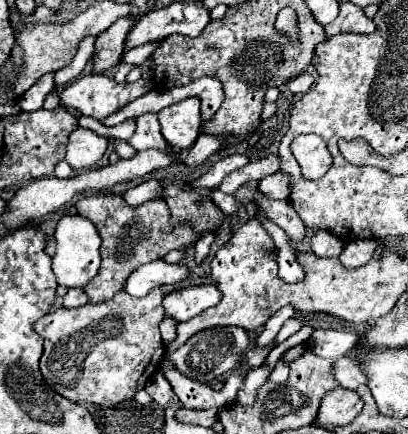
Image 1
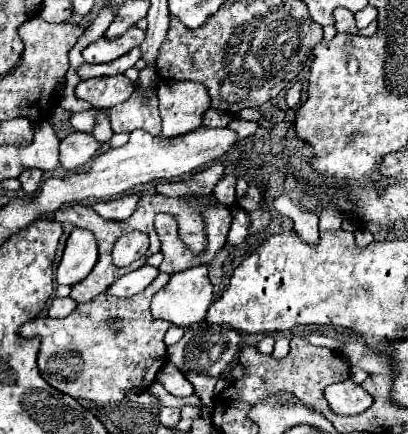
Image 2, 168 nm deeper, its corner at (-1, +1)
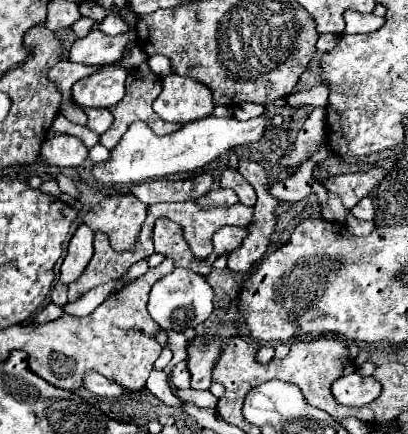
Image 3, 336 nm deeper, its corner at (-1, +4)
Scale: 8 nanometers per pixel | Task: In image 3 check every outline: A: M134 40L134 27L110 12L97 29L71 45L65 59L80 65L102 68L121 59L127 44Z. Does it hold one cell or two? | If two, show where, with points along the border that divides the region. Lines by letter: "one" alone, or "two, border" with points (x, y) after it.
A: two, border (96, 29), (109, 35), (134, 31)

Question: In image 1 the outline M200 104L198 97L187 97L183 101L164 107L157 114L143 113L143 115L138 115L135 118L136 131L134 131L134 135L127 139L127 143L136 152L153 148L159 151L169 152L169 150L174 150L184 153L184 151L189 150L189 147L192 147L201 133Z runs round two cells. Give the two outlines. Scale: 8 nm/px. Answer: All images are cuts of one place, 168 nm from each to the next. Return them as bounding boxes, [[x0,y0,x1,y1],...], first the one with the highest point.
[[157,97,200,153],[127,113,171,152]]

